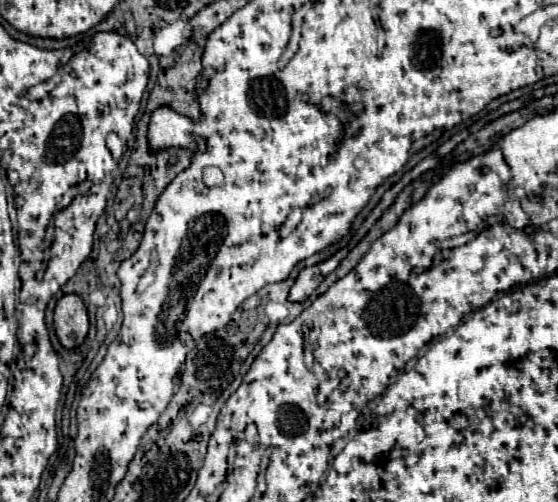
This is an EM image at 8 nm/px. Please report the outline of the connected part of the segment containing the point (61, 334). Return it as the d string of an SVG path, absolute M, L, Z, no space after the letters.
M64 295L54 307L54 331L62 347L80 347L88 333L86 305L78 295Z

